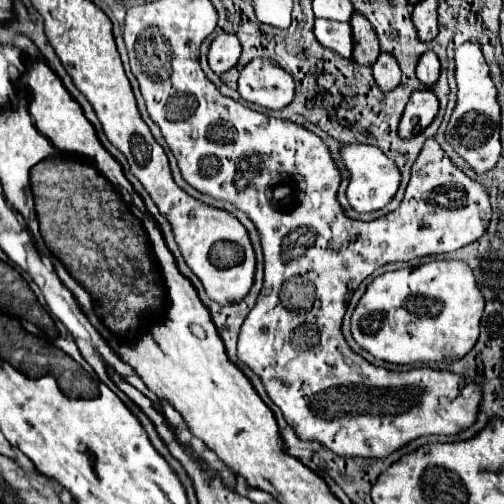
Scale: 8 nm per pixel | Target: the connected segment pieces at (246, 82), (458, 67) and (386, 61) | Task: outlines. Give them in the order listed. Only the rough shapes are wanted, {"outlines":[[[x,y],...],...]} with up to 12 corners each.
{"outlines":[[[273,60],[241,70],[247,102],[281,110],[293,100],[293,78]],[[479,44],[455,52],[457,106],[445,130],[477,172],[495,168],[497,90]],[[379,54],[371,66],[381,92],[399,86],[401,70],[393,56]]]}

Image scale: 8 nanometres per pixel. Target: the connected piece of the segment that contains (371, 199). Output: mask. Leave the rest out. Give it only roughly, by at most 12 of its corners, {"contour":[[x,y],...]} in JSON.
{"contour":[[345,144],[353,210],[389,204],[401,182],[377,146]]}

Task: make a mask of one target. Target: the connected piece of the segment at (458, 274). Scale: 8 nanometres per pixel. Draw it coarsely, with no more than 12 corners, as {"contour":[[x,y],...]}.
{"contour":[[465,262],[377,276],[351,336],[391,364],[453,362],[485,300]]}

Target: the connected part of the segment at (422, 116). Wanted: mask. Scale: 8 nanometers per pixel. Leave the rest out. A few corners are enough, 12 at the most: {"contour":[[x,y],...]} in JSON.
{"contour":[[431,90],[413,92],[399,122],[399,138],[423,132],[437,116]]}

